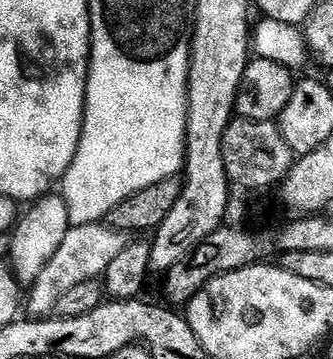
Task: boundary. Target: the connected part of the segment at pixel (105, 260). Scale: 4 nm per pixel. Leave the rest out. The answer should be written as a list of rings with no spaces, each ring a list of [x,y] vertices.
[[[99,222],[97,224],[76,224],[71,227],[70,233],[60,242],[56,254],[40,270],[40,274],[29,285],[30,292],[30,312],[34,318],[46,318],[50,312],[73,288],[78,288],[81,284],[86,284],[89,280],[96,281],[106,273],[120,252],[124,251],[128,245],[128,236],[125,232],[119,232],[116,228],[111,228],[109,223]]]

